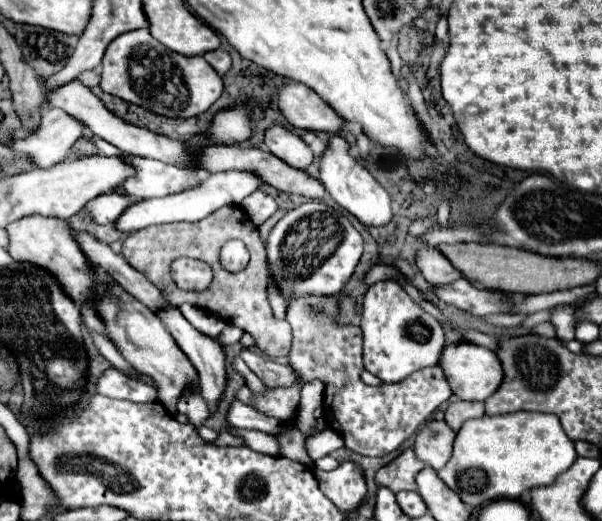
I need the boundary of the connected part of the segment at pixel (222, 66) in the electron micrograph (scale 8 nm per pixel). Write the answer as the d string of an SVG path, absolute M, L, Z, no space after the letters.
M217 48L217 50L213 50L213 52L207 52L207 54L203 54L203 58L205 58L221 76L231 68L231 56L229 56L223 48Z

